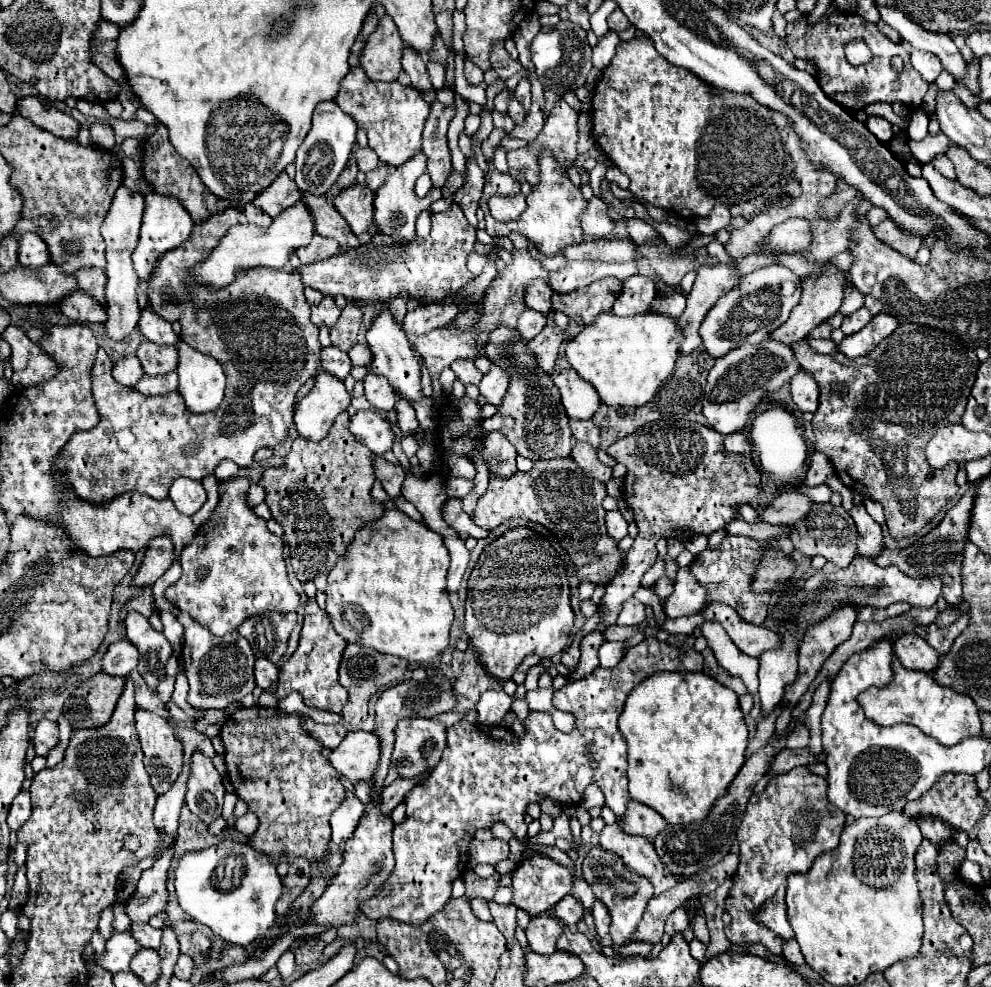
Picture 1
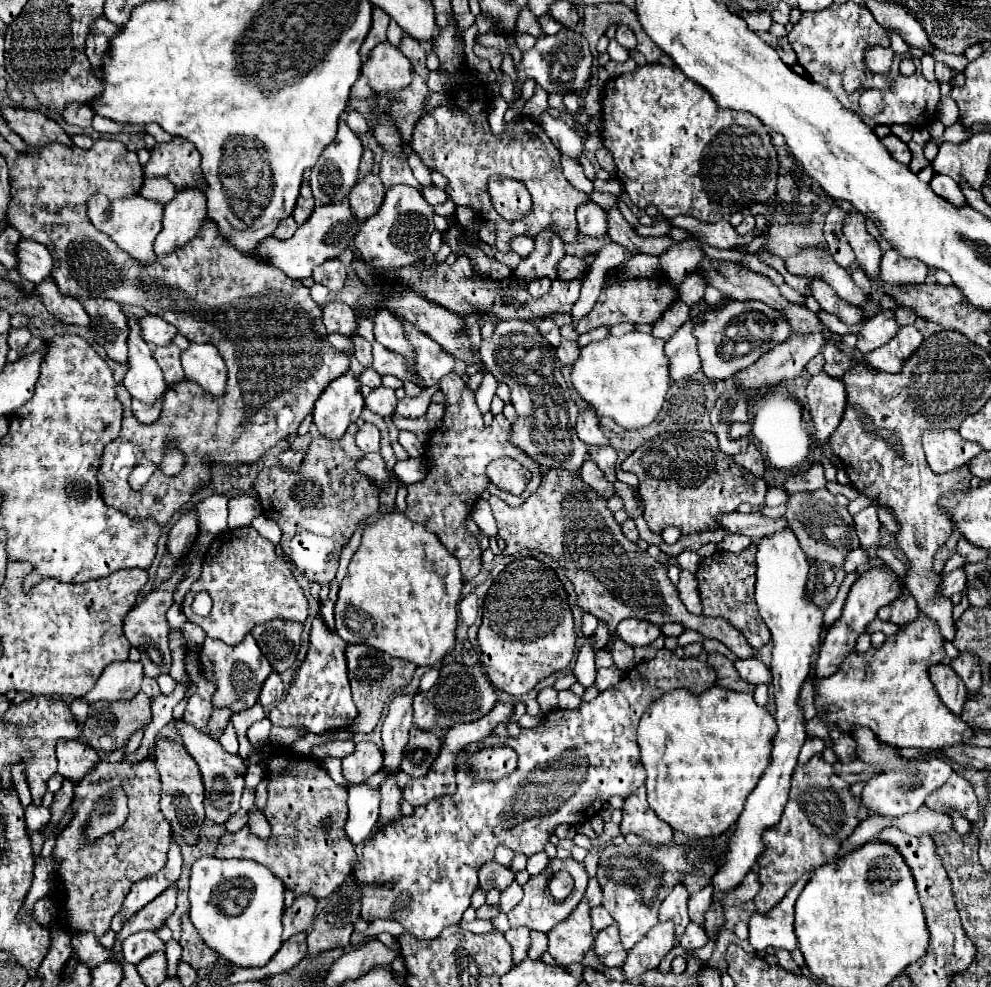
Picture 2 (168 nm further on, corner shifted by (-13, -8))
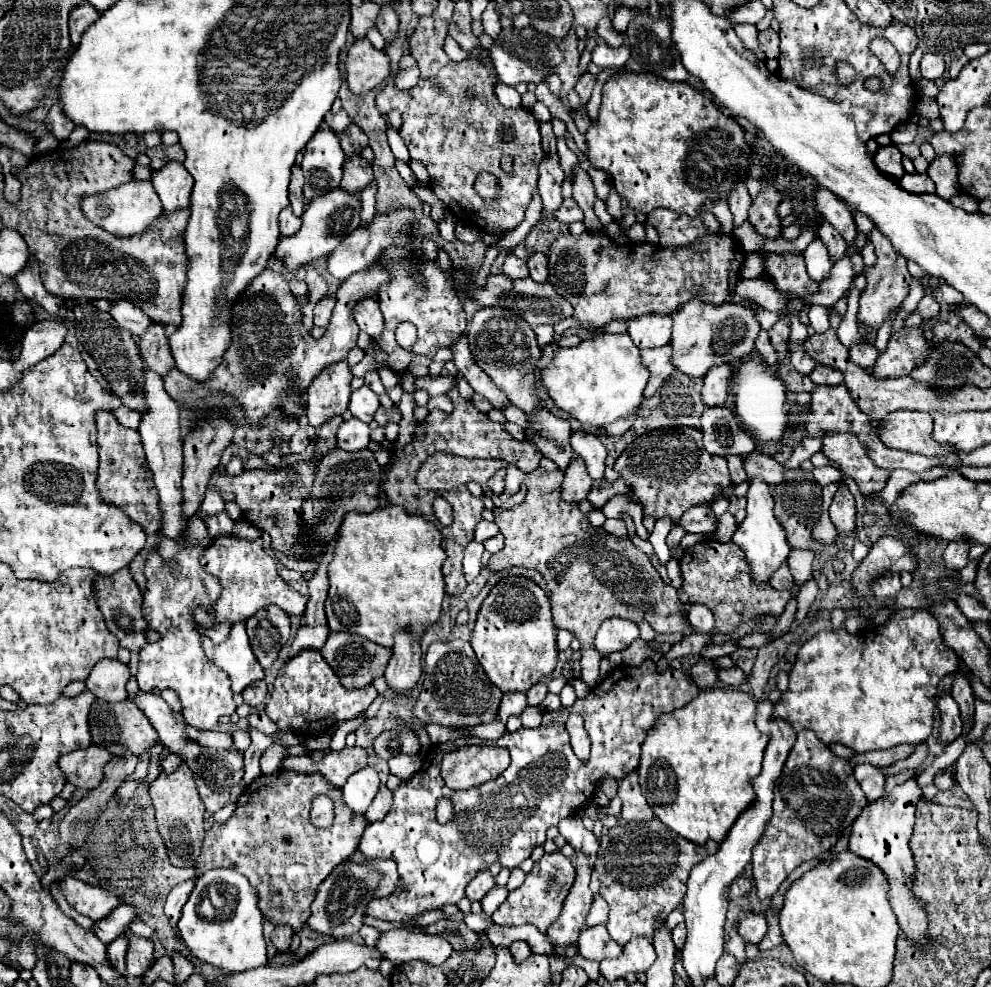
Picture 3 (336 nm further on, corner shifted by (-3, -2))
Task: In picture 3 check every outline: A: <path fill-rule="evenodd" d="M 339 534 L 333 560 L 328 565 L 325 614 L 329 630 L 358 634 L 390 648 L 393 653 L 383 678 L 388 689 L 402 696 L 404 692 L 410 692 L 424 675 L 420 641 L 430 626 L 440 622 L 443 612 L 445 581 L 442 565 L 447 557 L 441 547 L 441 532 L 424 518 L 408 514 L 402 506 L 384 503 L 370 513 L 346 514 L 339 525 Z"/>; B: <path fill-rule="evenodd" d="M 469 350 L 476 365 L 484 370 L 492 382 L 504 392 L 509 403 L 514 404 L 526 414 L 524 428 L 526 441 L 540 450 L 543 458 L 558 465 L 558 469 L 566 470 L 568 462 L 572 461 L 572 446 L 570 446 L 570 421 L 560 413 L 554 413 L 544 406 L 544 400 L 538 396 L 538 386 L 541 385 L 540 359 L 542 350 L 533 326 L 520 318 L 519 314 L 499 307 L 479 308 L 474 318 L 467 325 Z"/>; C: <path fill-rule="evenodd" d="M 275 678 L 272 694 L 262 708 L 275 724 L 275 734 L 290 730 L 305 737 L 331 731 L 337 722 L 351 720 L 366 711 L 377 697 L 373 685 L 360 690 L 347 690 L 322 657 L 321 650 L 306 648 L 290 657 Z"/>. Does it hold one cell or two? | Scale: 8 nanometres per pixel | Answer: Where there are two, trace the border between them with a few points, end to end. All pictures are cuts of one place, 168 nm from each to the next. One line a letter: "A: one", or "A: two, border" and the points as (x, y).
A: two, border (419, 641), (410, 633), (400, 630), (393, 637), (391, 649)
B: one
C: one

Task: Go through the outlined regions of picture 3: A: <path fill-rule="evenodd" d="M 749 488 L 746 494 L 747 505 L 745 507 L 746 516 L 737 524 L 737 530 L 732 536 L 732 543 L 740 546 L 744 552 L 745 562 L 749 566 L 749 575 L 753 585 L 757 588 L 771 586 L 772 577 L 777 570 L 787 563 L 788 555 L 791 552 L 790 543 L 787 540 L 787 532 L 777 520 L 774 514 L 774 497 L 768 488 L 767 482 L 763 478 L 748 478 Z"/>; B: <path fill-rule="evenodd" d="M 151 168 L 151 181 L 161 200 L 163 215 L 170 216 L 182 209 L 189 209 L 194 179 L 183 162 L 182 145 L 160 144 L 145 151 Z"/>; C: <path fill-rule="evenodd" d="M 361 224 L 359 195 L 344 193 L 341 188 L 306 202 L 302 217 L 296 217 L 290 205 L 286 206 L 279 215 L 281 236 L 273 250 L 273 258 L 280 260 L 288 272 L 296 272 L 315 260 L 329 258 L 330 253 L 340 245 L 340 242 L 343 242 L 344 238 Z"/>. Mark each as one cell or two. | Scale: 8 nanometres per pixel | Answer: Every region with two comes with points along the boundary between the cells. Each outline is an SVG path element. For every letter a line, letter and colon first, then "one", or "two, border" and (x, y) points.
A: one
B: two, border (182, 163), (174, 160), (168, 161), (151, 171)
C: two, border (301, 217), (300, 225), (295, 232), (290, 235), (281, 235)

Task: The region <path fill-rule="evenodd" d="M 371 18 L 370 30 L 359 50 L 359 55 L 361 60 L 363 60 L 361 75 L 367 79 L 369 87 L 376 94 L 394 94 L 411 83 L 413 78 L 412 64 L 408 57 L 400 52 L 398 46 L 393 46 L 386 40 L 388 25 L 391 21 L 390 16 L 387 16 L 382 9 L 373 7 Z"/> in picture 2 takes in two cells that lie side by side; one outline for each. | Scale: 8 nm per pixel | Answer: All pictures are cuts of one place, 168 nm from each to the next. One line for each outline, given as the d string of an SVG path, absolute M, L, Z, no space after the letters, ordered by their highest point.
M373 7L371 18L370 30L359 50L359 55L363 61L366 61L368 55L370 55L370 51L374 49L377 44L387 41L386 33L389 22L391 21L390 16L387 16L386 12L383 12L382 9L376 7Z
M384 41L377 44L363 61L361 75L376 94L394 94L411 83L413 69L410 60L398 46Z

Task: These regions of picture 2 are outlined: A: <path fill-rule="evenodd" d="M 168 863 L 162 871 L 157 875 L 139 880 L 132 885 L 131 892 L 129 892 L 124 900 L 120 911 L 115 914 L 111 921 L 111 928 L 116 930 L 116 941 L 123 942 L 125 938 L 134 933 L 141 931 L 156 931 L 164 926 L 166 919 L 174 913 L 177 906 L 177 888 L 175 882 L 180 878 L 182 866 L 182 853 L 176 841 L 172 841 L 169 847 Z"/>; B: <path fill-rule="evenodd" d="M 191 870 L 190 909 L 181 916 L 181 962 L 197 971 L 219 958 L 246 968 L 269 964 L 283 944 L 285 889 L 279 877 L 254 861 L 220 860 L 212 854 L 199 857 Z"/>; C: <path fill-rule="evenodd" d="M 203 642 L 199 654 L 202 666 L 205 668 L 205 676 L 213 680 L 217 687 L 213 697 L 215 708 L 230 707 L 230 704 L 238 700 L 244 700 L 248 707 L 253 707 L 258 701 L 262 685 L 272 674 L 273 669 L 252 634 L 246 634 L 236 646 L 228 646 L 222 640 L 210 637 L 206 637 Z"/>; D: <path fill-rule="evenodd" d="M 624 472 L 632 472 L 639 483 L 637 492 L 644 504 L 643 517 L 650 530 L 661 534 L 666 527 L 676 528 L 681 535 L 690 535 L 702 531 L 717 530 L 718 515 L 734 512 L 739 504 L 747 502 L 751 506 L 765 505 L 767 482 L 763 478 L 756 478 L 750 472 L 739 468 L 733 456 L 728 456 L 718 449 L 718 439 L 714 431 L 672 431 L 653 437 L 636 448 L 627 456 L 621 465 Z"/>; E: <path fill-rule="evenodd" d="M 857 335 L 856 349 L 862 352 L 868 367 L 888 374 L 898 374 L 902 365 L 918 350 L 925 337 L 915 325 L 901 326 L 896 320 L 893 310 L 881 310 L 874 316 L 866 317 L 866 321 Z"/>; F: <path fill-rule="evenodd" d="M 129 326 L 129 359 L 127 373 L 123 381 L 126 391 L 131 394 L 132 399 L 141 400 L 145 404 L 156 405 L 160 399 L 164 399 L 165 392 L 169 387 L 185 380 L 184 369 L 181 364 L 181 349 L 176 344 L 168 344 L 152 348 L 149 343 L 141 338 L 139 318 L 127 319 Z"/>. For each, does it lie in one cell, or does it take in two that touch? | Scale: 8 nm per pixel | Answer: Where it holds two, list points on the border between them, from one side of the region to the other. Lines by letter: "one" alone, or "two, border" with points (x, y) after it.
A: two, border (174, 885), (170, 884), (159, 895), (138, 909), (116, 930)
B: two, border (188, 914), (188, 919), (194, 926), (199, 938), (219, 957)
C: one
D: one
E: two, border (901, 326), (887, 343), (864, 355)
F: two, border (153, 348), (153, 358), (162, 372), (164, 381), (169, 386)

